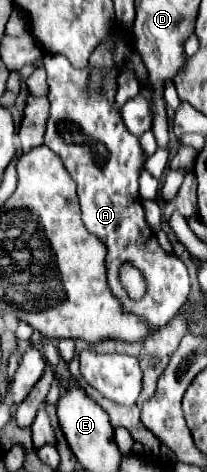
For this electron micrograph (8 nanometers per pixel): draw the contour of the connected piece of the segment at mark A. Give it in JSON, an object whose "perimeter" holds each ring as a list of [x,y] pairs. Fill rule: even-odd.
{"perimeter":[[[52,54],[44,56],[44,68],[48,72],[48,86],[50,86],[50,92],[48,92],[50,118],[46,124],[44,144],[54,154],[60,156],[60,160],[68,168],[70,176],[78,184],[82,222],[84,222],[86,230],[92,232],[94,236],[98,236],[100,240],[104,240],[104,244],[108,248],[106,270],[108,270],[108,286],[110,286],[112,294],[120,300],[120,304],[126,312],[140,316],[144,322],[148,322],[148,326],[152,330],[157,330],[162,326],[162,322],[168,322],[180,310],[180,306],[186,304],[188,292],[190,292],[190,280],[188,280],[188,272],[186,272],[184,262],[178,256],[176,258],[168,256],[162,250],[162,246],[158,244],[154,232],[152,232],[152,242],[150,242],[150,226],[144,220],[142,200],[138,194],[138,180],[140,180],[140,172],[144,168],[146,158],[144,158],[138,138],[132,136],[128,132],[128,128],[124,128],[124,122],[120,120],[120,110],[114,108],[114,96],[116,96],[116,88],[118,88],[118,84],[116,84],[118,70],[116,68],[76,70],[76,68],[72,68],[72,64],[68,64],[68,60],[64,56],[52,56]],[[126,262],[134,264],[140,272],[144,272],[148,276],[148,292],[142,300],[132,300],[128,296],[128,292],[124,292],[124,286],[120,284],[120,266]]]}

